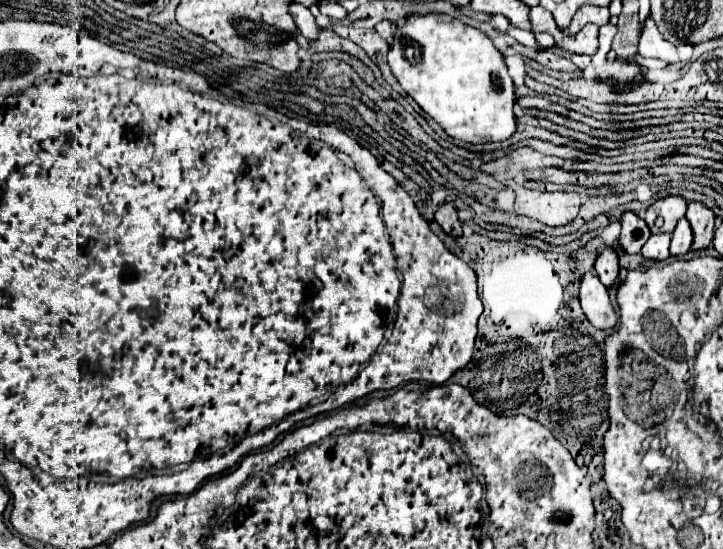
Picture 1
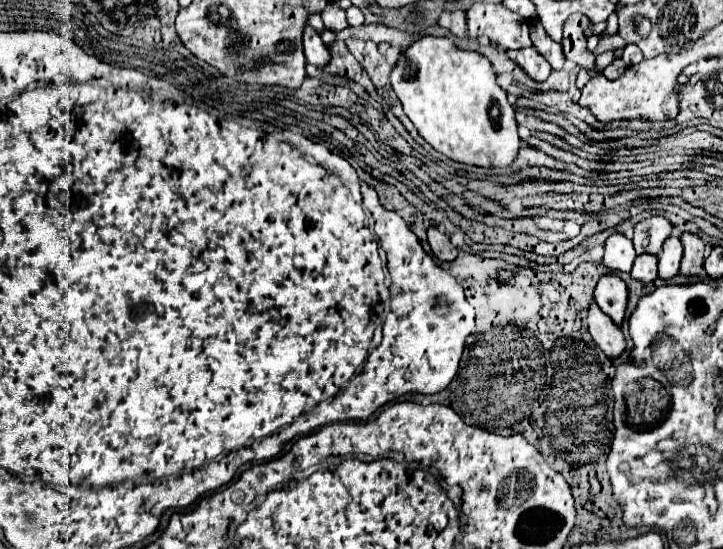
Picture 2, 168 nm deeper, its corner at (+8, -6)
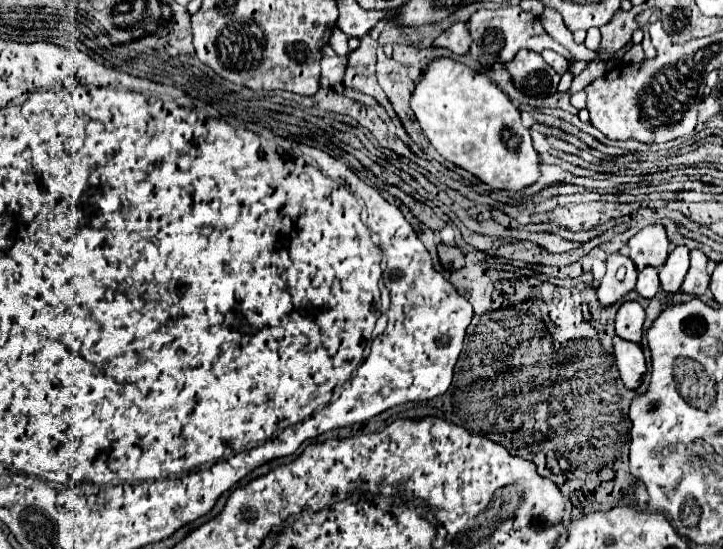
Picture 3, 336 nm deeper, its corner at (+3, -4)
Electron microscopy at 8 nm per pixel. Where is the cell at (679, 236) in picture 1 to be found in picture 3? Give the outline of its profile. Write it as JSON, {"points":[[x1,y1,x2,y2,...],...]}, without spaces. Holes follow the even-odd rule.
{"points":[[684,245,672,247,672,251,668,253,666,263,660,269,662,289,668,291,668,293,678,291,686,271,688,271,688,247,684,247]]}

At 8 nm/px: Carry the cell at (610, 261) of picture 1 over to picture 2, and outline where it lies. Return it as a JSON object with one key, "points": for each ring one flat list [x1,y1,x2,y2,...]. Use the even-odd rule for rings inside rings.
{"points":[[605,275,599,279,595,289,595,301,599,309,605,315,609,315,617,327,621,327,629,301,629,291,627,285,617,275]]}

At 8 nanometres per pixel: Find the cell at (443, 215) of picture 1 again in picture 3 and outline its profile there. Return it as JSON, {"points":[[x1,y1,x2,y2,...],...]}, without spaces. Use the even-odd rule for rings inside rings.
{"points":[[440,243,438,245,438,255,440,255,440,261,442,261,444,267,450,267,450,269,464,267,464,253,458,247,450,247,450,245]]}

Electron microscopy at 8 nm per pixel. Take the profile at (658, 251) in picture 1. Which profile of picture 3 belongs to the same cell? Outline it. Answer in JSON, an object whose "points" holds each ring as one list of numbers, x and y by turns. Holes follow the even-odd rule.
{"points":[[644,267,640,273,638,273,638,281,636,281,636,291,642,295,642,297,646,297,646,299,650,299,650,297,654,297,656,293,658,293,658,289,660,289,660,281,658,281,658,269,656,267]]}

